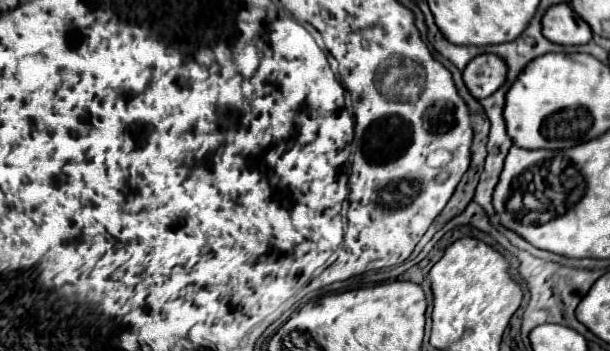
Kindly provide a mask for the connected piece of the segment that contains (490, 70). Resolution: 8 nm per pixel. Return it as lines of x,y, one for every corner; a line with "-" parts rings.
492,54
476,56
464,68
462,80
466,88
472,92
472,96
476,96
476,100
488,98
506,80
506,64

